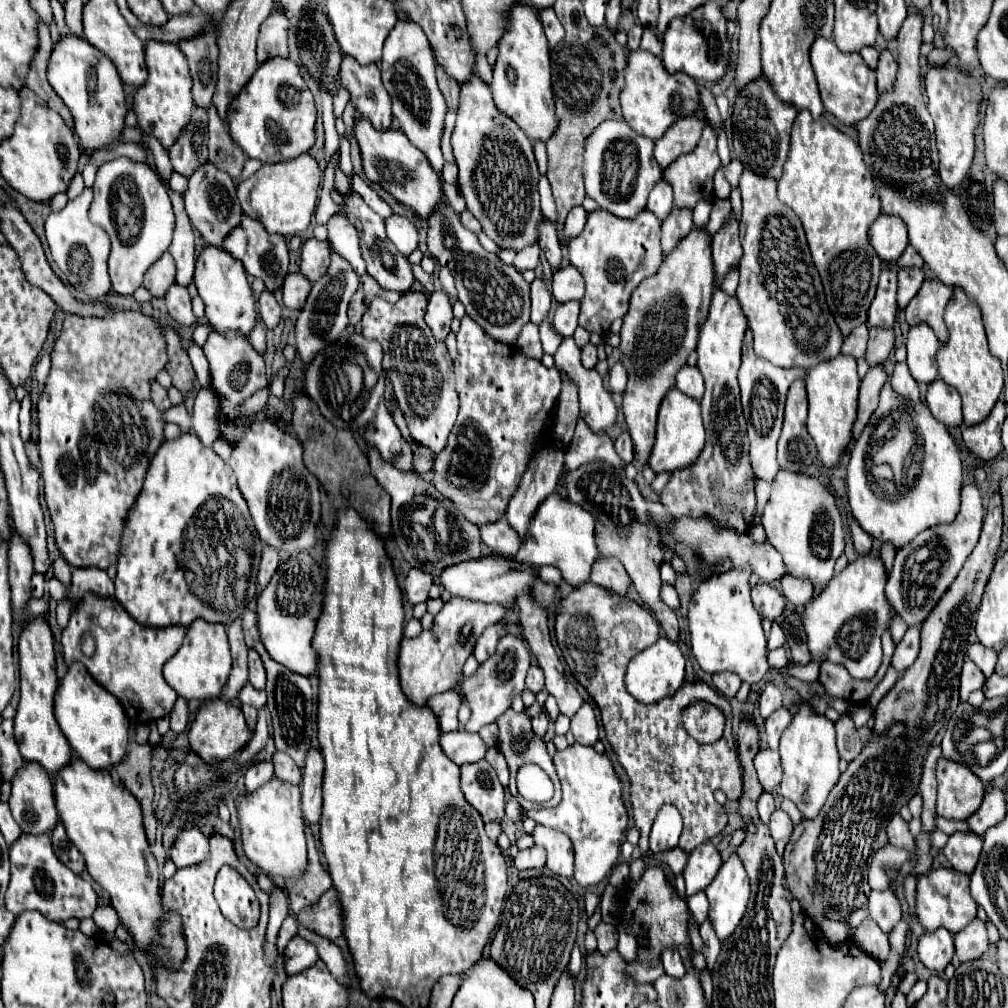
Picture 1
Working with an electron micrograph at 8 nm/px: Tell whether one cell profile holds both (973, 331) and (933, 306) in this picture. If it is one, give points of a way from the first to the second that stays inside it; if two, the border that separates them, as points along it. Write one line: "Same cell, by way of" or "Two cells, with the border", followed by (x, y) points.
Two cells, with the border (940, 342), (948, 339), (947, 326), (944, 322), (944, 310), (953, 296), (954, 287)

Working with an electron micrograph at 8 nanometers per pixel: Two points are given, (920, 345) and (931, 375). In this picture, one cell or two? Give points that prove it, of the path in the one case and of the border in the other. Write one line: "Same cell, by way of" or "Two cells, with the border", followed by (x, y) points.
Same cell, by way of (925, 361)

